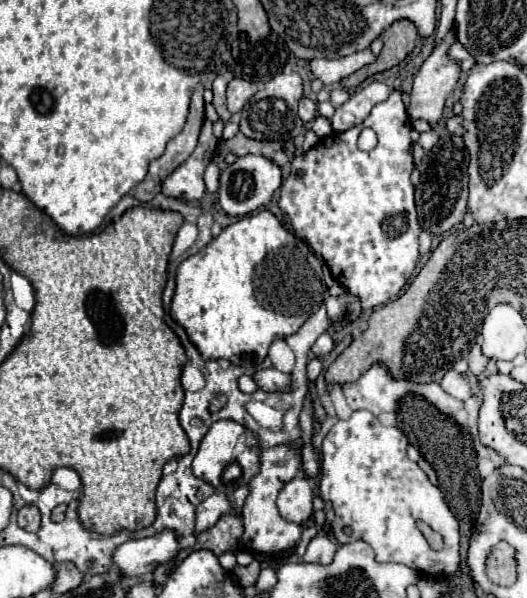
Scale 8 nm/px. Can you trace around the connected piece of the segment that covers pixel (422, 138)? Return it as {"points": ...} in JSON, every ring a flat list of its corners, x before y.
{"points":[[429,129,429,131,425,131,425,133,419,135,419,143,421,143,421,147,425,149,426,154,430,153,431,147,435,145,437,139,439,139,439,135,437,135,433,129]]}

